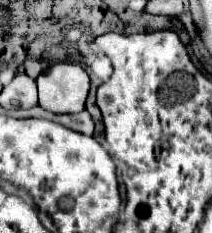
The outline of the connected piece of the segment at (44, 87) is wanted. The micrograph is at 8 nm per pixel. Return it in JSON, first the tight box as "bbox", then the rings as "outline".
{"bbox":[38,63,90,113],"outline":[[[56,63],[38,79],[38,105],[52,113],[84,111],[90,89],[88,73],[76,63]]]}

